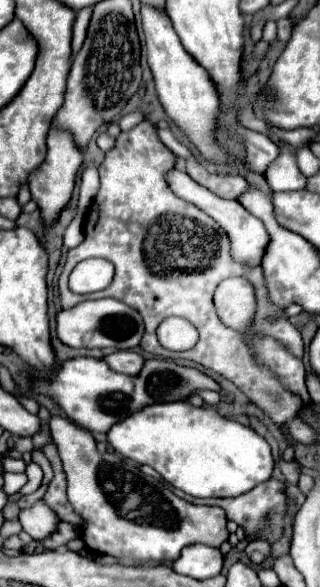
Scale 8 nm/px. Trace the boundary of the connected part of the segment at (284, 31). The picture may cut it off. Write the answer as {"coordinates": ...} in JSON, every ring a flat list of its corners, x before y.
{"coordinates":[[282,18,277,23,277,37,279,41,286,44,291,37,292,24,287,18]]}

